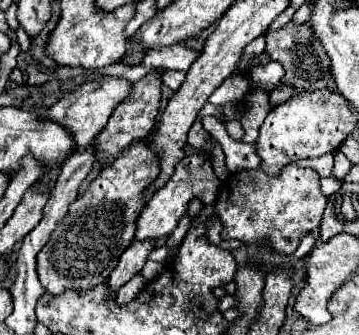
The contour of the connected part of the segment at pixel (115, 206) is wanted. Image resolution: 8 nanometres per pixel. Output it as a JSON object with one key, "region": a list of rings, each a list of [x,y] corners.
{"region":[[[144,137],[124,149],[118,159],[102,169],[102,173],[76,197],[64,219],[58,221],[50,241],[38,253],[38,277],[48,293],[60,295],[66,289],[88,291],[106,283],[110,271],[118,265],[120,255],[134,241],[136,221],[146,205],[144,191],[160,175],[160,157],[150,147],[150,137]]]}

